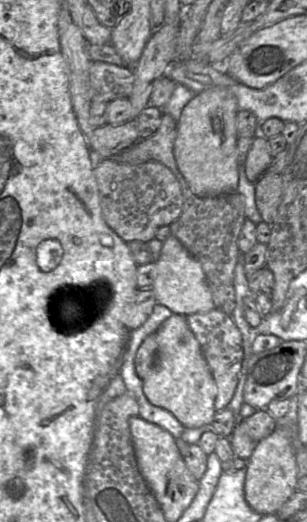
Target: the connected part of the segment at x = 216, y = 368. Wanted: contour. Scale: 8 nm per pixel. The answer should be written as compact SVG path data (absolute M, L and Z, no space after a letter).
M217 308L206 313L194 313L186 316L189 328L197 338L202 353L211 369L217 386L217 396L214 403L215 411L226 408L233 397L239 381L244 351L242 335L232 316L225 314Z

